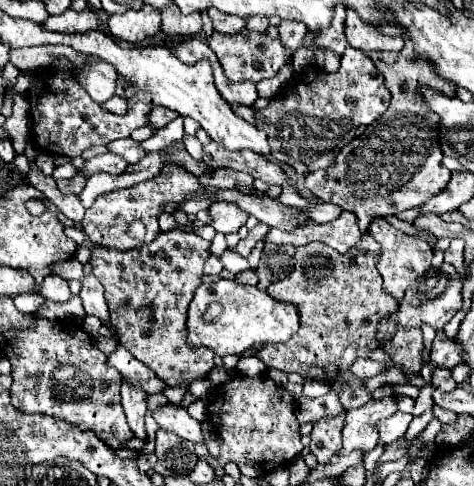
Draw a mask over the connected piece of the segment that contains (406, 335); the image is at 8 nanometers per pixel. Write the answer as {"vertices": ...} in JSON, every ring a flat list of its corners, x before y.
{"vertices":[[360,239,356,243,356,247,352,247,348,253,338,253,332,250,320,241,296,247,294,253,294,271,286,277,280,279,276,283,272,283,268,287,268,295,278,299,278,301,288,301,294,303,300,311,300,329,286,341,280,343,276,347,280,347,278,351,272,351,272,345,264,345,262,351,258,351,256,355,266,363,268,369,280,369,280,371,294,371,298,375,302,375,304,379,316,379,316,381,348,381,346,387,342,387,340,395,348,395,348,399,340,399,340,403,344,405,344,409,356,409,364,403,368,403,372,397,372,393,368,391,368,387,364,385,364,379,358,379,356,375,352,375,350,367,356,359,366,359,372,351,382,349,400,371,404,373,420,373,422,369,422,331,420,329,408,329,408,327,398,327,398,331,394,333,394,337,390,341,386,341,384,345,378,343,376,339,376,331,378,325,384,317,392,315,394,311,398,311,398,303,394,297,386,295,382,291,382,277,376,269,376,261,378,261,378,245,374,243,374,239]]}

